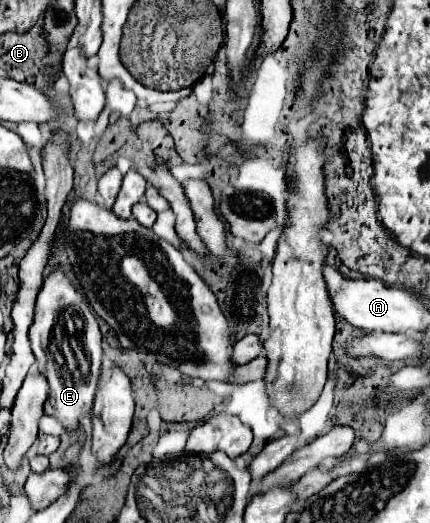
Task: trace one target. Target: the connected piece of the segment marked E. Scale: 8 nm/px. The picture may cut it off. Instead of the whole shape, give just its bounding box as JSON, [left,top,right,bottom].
[29,269,101,431]

